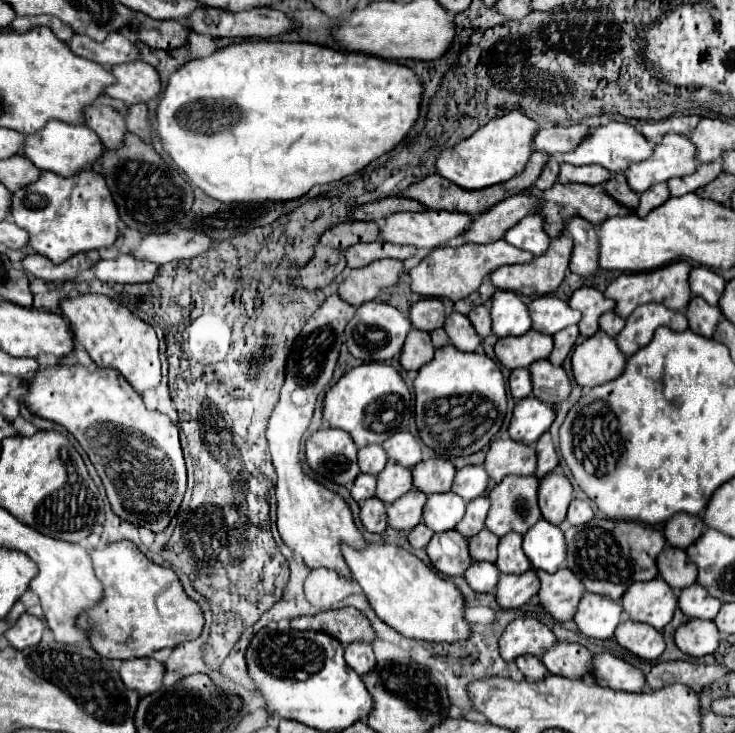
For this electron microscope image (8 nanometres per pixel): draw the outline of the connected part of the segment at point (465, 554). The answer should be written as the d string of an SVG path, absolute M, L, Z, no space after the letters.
M457 530L435 534L427 544L427 554L435 570L439 570L443 576L463 576L471 566L469 542Z

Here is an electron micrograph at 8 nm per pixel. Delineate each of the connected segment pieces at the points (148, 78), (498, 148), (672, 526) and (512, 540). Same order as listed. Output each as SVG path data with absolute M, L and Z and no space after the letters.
M135 60L129 64L119 64L111 70L115 76L115 84L107 86L105 94L125 102L127 106L139 104L139 102L149 102L161 90L159 74L147 62Z
M511 110L501 118L493 118L489 124L481 126L475 134L461 140L459 144L451 148L443 148L443 152L437 156L435 170L439 176L467 190L479 190L499 184L503 180L517 176L525 168L527 158L533 152L531 140L535 130L537 130L537 122L533 122L531 118L527 118L517 110Z
M679 512L679 516L673 516L665 524L665 536L667 542L679 548L689 548L701 534L703 534L705 522L701 516L687 516L687 512Z
M507 534L499 540L499 558L495 566L503 574L523 574L531 568L529 558L521 548L521 542L523 542L523 536L519 534Z

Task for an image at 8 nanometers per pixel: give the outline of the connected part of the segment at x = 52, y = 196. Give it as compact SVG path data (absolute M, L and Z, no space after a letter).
M81 170L67 178L55 172L41 172L37 182L13 192L9 210L11 220L27 230L29 246L53 264L65 262L79 252L111 246L117 240L117 206L103 176L91 170Z

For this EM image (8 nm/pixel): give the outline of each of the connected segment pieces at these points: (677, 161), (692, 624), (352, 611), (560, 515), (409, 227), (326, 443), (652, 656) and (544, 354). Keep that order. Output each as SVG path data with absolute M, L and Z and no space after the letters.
M667 134L659 146L655 146L653 156L649 160L631 164L625 176L629 188L641 194L657 182L665 182L675 176L687 176L695 170L695 146L681 134Z
M689 620L675 632L679 650L695 658L713 654L719 646L719 640L719 630L715 628L713 620Z
M337 608L319 612L315 616L299 616L291 620L291 628L327 632L335 636L343 646L353 640L375 640L369 620L357 608Z
M553 470L547 476L543 476L543 480L539 480L538 504L547 522L561 524L565 520L571 500L573 486L561 470Z
M423 210L423 212L397 212L387 216L381 226L381 240L391 244L409 244L423 250L433 250L443 246L445 242L463 234L463 230L471 224L473 216L459 214L459 212L437 212L437 210Z
M321 428L311 434L305 448L307 464L321 476L351 486L361 474L357 464L357 446L345 430Z
M633 620L621 622L615 630L615 638L623 648L647 662L657 660L665 650L665 638L659 630Z
M529 330L523 336L507 336L499 338L495 344L495 354L503 366L509 370L527 368L529 364L549 358L553 348L553 336Z

